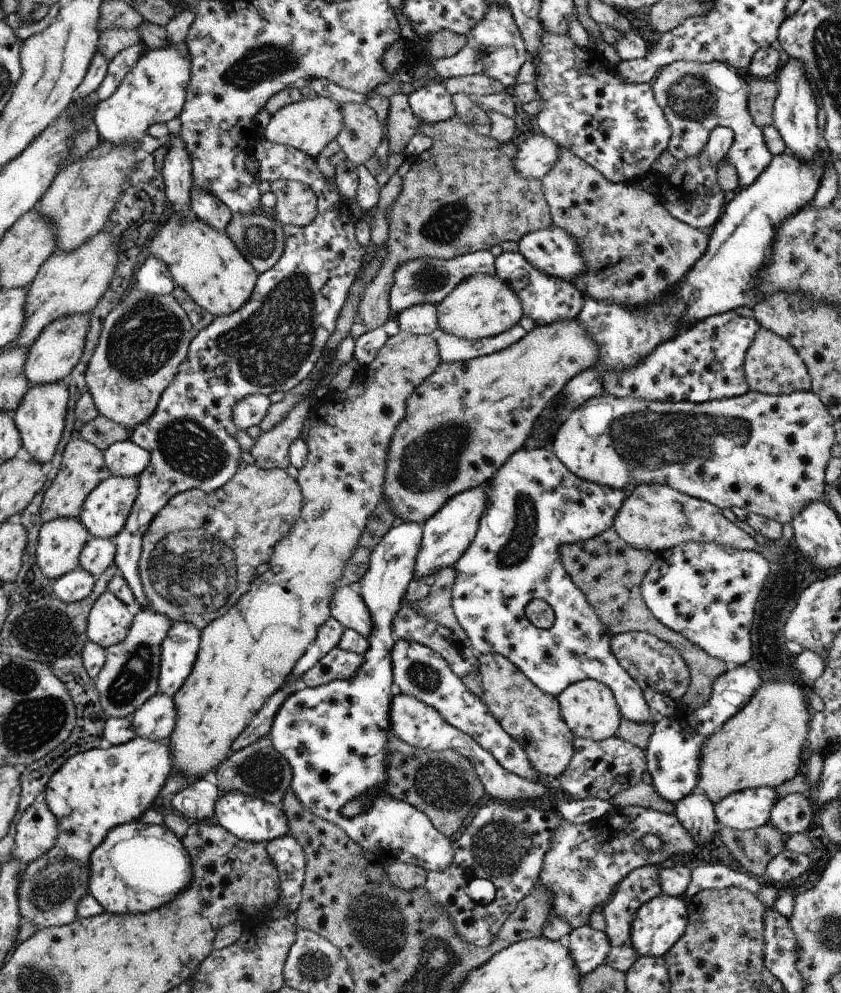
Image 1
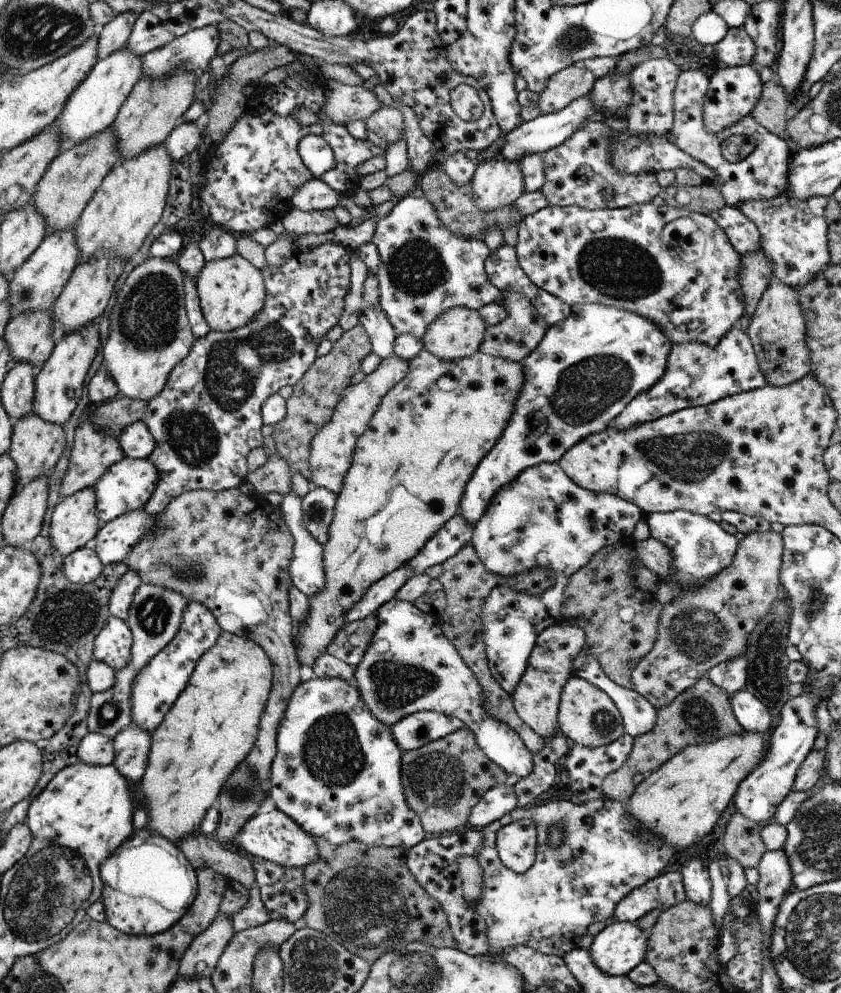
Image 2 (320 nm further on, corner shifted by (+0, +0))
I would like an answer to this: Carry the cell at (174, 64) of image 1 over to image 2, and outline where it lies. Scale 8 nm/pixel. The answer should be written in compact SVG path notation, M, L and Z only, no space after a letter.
M206 25L188 31L161 49L141 54L142 77L165 77L178 69L206 72L216 56L220 34L216 25Z

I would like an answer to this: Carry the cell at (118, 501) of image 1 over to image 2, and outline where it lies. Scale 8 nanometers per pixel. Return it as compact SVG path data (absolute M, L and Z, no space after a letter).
M125 457L110 467L101 479L95 484L97 488L97 507L102 522L109 523L111 520L136 509L144 508L152 498L160 480L160 472L149 458L135 459Z

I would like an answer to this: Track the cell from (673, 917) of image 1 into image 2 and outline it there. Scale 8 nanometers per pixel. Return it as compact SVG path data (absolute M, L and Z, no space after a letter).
M610 921L594 938L589 952L591 962L604 974L610 976L626 976L640 963L644 962L648 934L637 923Z

